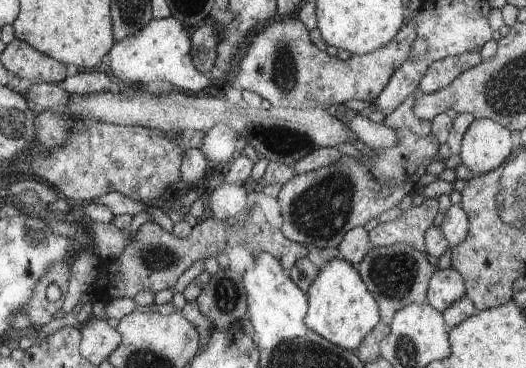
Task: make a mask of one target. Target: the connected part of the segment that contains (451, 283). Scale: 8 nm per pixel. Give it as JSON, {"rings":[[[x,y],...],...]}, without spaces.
{"rings":[[[452,267],[438,270],[429,282],[428,304],[444,314],[466,295],[466,291],[465,278],[460,272]]]}

